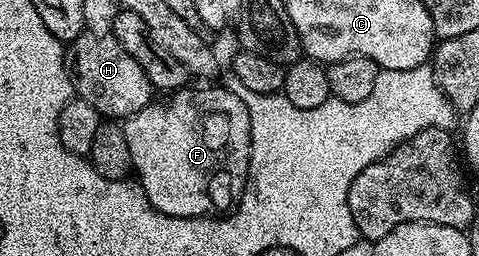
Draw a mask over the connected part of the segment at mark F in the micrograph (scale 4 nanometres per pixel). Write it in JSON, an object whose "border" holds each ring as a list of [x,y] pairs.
{"border":[[[225,87],[190,89],[171,92],[167,101],[151,100],[136,115],[125,118],[122,130],[128,139],[133,176],[144,195],[164,215],[173,217],[216,217],[237,206],[246,185],[250,166],[250,120],[248,107]]]}

